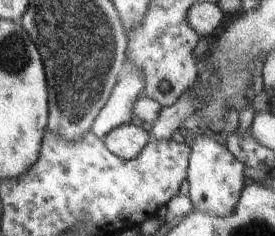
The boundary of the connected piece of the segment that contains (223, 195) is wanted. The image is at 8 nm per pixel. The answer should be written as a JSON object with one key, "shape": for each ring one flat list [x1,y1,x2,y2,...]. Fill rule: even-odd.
{"shape":[[201,134,190,146,189,168,187,168,188,197,193,204,192,210,199,210,209,216,229,216,235,212,243,187,248,183,245,178,245,164,241,164,233,153,219,144,217,140]]}

